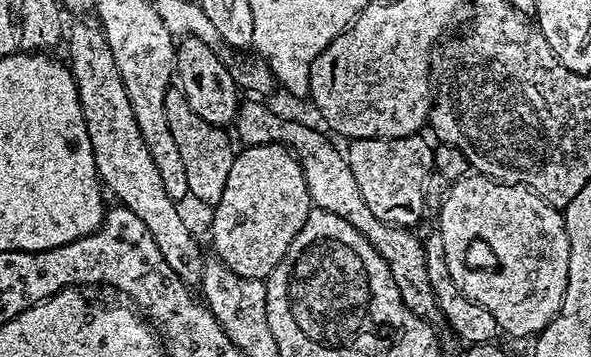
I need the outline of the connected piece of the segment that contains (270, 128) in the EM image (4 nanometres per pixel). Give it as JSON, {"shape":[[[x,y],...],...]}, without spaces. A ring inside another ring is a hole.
{"shape":[[[247,99],[244,100],[238,109],[238,115],[233,122],[233,129],[236,129],[237,135],[242,146],[265,146],[265,145],[283,145],[294,153],[299,160],[301,171],[305,175],[305,187],[309,187],[309,195],[311,196],[311,204],[314,208],[324,209],[333,215],[337,215],[341,219],[345,219],[345,223],[349,223],[357,231],[361,231],[361,235],[369,242],[377,251],[377,255],[381,255],[381,259],[385,259],[385,263],[389,267],[389,271],[393,275],[393,283],[397,283],[397,291],[401,291],[401,299],[405,299],[405,307],[409,307],[409,311],[413,311],[413,315],[422,317],[423,320],[432,323],[440,320],[439,304],[433,295],[433,283],[429,283],[429,275],[425,271],[425,251],[423,250],[423,241],[415,238],[410,228],[401,225],[390,225],[381,219],[377,219],[377,215],[373,215],[373,211],[369,211],[369,203],[365,203],[365,199],[361,199],[361,191],[357,187],[357,183],[353,180],[353,171],[349,167],[344,150],[338,149],[335,145],[327,142],[328,134],[326,132],[318,133],[311,125],[298,125],[291,119],[281,119],[277,114],[273,113],[267,106],[263,105],[262,100]]]}

